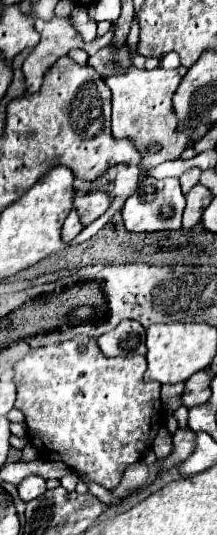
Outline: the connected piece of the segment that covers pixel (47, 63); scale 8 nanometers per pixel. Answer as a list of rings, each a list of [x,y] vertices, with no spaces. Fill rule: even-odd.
[[[51,18],[51,20],[37,20],[35,22],[35,30],[39,32],[39,36],[41,36],[41,40],[39,40],[39,44],[31,50],[31,54],[25,58],[25,62],[23,62],[23,74],[25,74],[25,84],[27,84],[27,92],[29,94],[33,94],[33,92],[37,92],[39,90],[39,86],[41,86],[41,82],[43,82],[43,74],[47,72],[47,68],[51,68],[61,56],[65,56],[71,48],[85,48],[87,50],[87,54],[95,54],[99,48],[103,48],[103,46],[109,46],[111,44],[111,40],[113,40],[113,32],[115,32],[116,25],[112,23],[111,28],[105,36],[101,36],[101,38],[95,38],[93,42],[89,42],[89,44],[85,44],[81,38],[79,38],[79,34],[77,34],[77,30],[73,28],[73,24],[67,20],[67,18]]]

